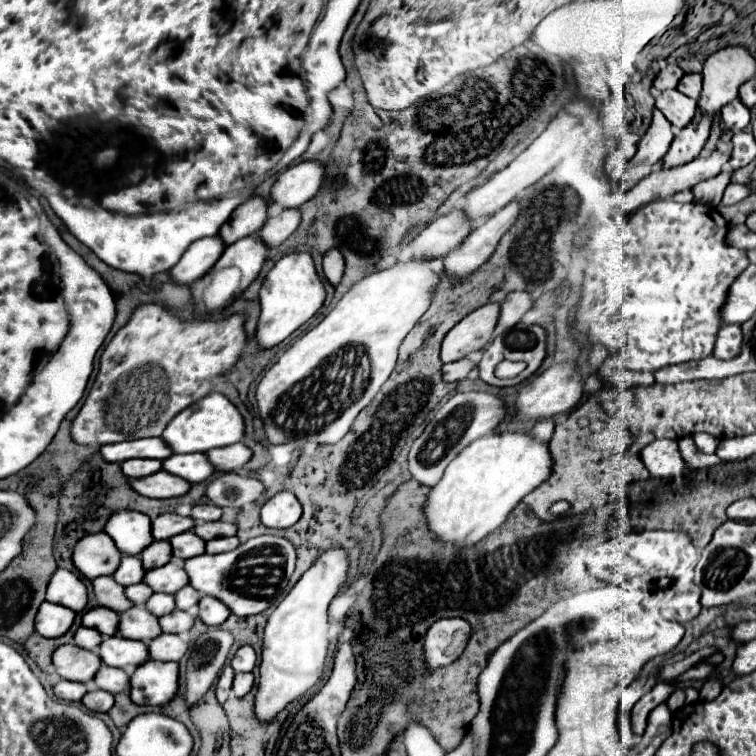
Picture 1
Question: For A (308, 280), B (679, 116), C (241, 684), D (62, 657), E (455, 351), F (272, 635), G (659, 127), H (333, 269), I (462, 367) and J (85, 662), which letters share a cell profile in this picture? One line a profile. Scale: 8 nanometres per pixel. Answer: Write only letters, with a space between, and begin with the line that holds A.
A
B
C
D J
E
F
G
H
I

